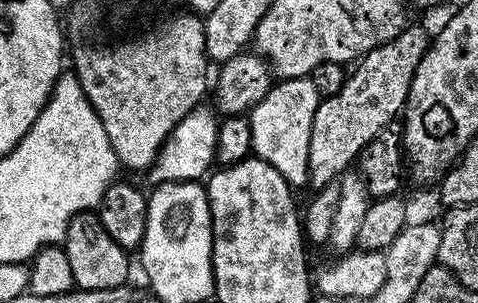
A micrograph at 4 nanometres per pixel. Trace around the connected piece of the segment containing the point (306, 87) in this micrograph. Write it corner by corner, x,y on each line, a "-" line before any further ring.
312,78
281,79
274,82
267,97
255,104
247,115
253,138
252,154
279,169
294,189
304,188
309,181
311,125
315,121
318,102
319,96

